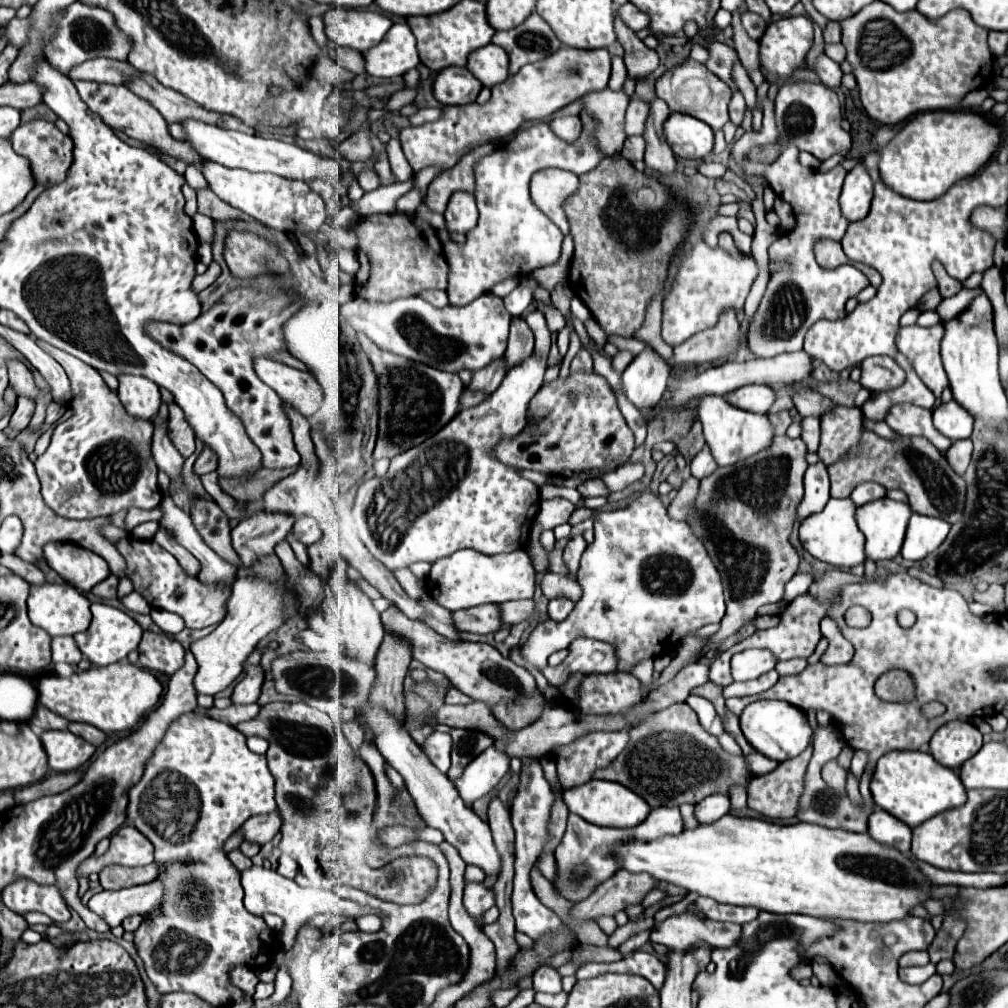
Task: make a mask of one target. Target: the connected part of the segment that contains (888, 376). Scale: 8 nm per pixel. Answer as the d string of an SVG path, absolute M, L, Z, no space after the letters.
M871 356L861 364L859 384L873 392L885 392L905 382L905 370L889 356Z

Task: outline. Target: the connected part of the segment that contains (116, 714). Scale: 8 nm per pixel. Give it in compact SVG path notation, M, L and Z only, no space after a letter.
M129 662L91 668L87 672L73 672L69 678L43 676L37 682L39 704L53 710L55 714L61 714L69 722L93 724L107 734L135 728L139 720L157 706L161 692L163 686L149 670Z

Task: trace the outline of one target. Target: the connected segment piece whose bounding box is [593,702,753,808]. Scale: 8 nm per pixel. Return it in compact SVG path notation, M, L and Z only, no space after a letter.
M673 704L653 718L647 718L631 730L631 738L617 760L605 770L597 770L593 778L611 780L637 792L651 808L697 804L711 794L729 794L733 784L747 788L753 772L747 768L745 756L733 756L721 748L717 738L699 724L689 704Z

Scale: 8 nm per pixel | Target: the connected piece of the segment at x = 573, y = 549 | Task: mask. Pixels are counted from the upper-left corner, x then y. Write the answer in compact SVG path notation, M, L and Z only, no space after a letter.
M573 536L569 540L569 544L565 548L565 554L563 554L563 560L565 560L565 564L567 564L567 568L569 568L571 574L577 574L577 570L579 570L579 558L581 558L581 554L583 554L585 548L587 548L587 542L583 540L583 536Z

